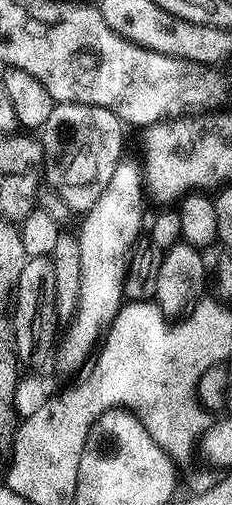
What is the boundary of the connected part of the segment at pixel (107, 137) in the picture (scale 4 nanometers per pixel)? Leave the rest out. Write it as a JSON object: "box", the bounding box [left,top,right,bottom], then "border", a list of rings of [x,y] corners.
{"box":[40,103,124,213],"border":[[[55,103],[52,113],[48,113],[48,121],[40,128],[42,158],[44,160],[44,179],[49,190],[54,192],[69,205],[74,213],[85,213],[100,201],[104,189],[112,181],[112,173],[116,173],[116,165],[123,162],[122,130],[124,124],[108,109],[93,107],[83,103]]]}

